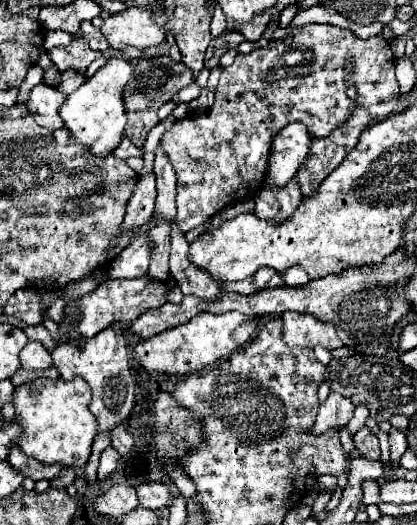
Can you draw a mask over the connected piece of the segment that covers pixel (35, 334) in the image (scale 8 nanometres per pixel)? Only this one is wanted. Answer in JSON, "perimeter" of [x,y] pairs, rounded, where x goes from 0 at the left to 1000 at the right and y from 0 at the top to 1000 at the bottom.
{"perimeter":[[[91,617],[91,621],[53,621],[53,629],[62,632],[67,648],[91,648],[91,651],[101,651],[110,667],[134,663],[134,648],[115,636],[115,629],[110,629],[101,617]]]}

